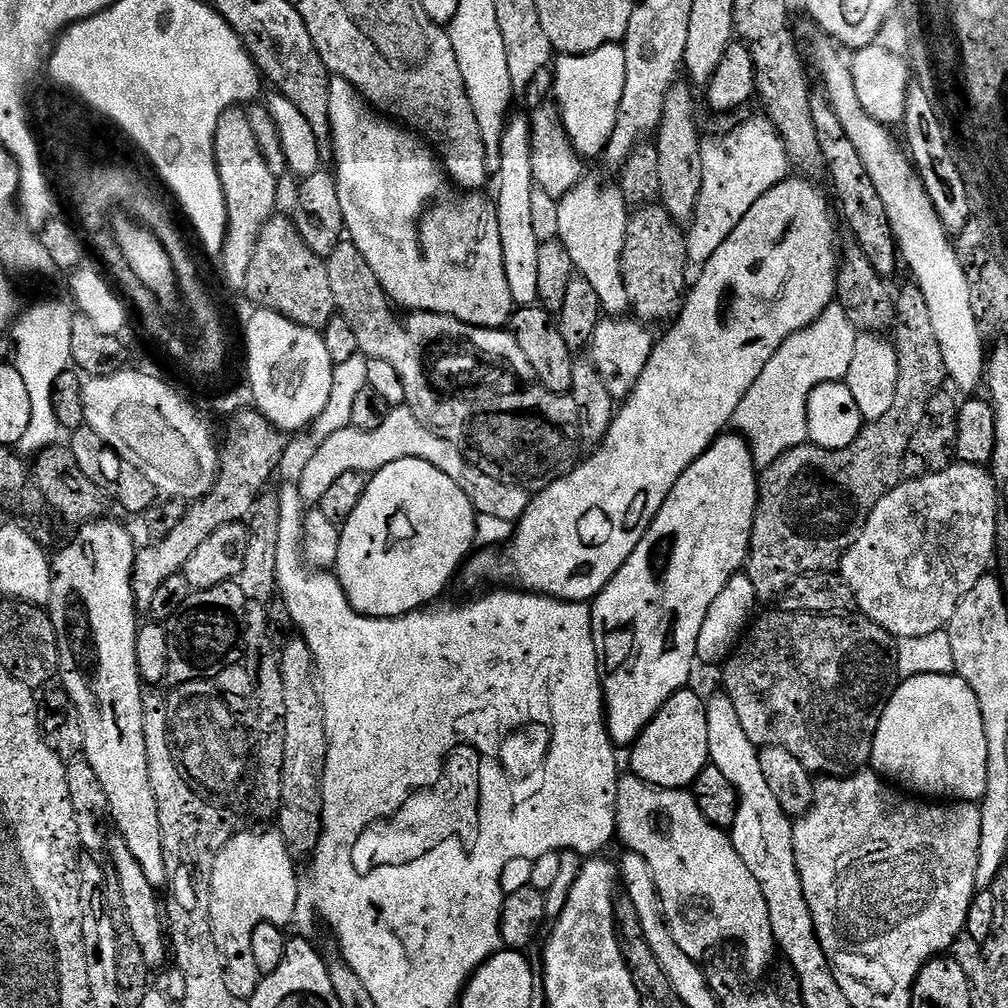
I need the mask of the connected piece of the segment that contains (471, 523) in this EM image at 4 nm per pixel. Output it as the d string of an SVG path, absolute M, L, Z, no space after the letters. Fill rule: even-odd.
M402 458L371 473L357 508L339 529L340 545L334 575L350 606L362 616L391 620L393 616L419 612L425 606L439 601L436 599L451 582L452 575L459 568L461 571L462 565L469 559L473 551L472 544L477 543L477 515L470 498L466 498L466 494L458 490L458 485L446 474L442 474L442 470L438 470L438 466L430 466L430 462L422 462L418 458Z

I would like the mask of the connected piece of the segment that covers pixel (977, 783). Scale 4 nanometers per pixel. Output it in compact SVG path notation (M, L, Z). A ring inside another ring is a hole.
M955 674L907 677L888 700L878 722L870 764L881 777L917 797L939 798L944 802L979 802L986 794L986 730L982 730L982 710L978 710L974 690Z

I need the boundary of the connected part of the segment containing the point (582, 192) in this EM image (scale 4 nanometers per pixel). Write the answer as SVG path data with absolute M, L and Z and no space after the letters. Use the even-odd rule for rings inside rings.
M591 178L581 180L576 188L571 188L558 200L558 238L570 254L573 269L584 276L590 286L594 286L594 294L598 294L601 309L608 314L624 314L629 311L626 286L622 282L622 246L626 238L629 215L630 206L625 203L619 187L600 188L599 182Z

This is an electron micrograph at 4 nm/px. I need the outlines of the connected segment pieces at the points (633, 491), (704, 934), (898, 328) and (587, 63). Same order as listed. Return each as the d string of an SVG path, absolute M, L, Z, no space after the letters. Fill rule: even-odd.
M789 178L783 180L778 186L774 186L754 206L750 206L750 214L734 226L734 234L714 250L714 258L710 258L699 269L700 277L696 280L696 285L687 289L684 302L679 316L671 321L668 333L664 337L657 339L652 346L652 353L646 362L646 370L638 378L632 393L622 401L615 409L612 425L610 426L604 440L596 445L594 451L588 454L588 457L581 459L576 467L563 476L560 480L555 480L550 486L546 486L541 492L535 493L529 499L528 509L520 516L518 523L515 525L512 538L507 546L496 550L480 550L467 561L466 572L476 580L493 580L493 585L508 586L513 589L534 592L538 596L553 596L556 600L574 600L577 602L591 602L596 599L597 594L602 591L608 583L622 570L626 558L634 554L638 542L646 534L646 530L652 525L652 519L658 514L662 502L674 490L678 478L693 464L699 456L707 450L709 446L725 431L724 427L732 424L734 414L738 410L738 402L746 398L746 390L758 382L758 374L766 370L766 362L774 358L774 354L798 330L810 326L818 317L828 309L836 300L836 269L838 267L838 248L836 252L836 228L832 225L832 212L828 209L828 200L824 197L824 192L820 188L815 188L811 184L811 179L800 178L804 180L795 180Z
M631 774L621 775L616 781L616 830L623 846L629 852L642 854L654 874L664 917L670 934L684 954L701 961L703 954L726 940L738 940L744 954L743 971L749 976L760 977L776 958L776 939L770 926L770 906L766 906L766 894L758 886L758 878L750 874L750 866L738 858L738 850L732 845L732 837L725 829L714 826L698 810L698 802L691 791L678 788L656 788Z
M908 282L900 293L895 293L894 303L894 343L898 354L898 390L894 390L894 406L890 406L889 412L882 414L882 418L865 423L858 438L854 438L854 442L850 442L850 446L842 450L826 450L809 442L782 454L778 462L759 473L756 513L746 561L746 574L757 597L775 597L807 572L831 572L839 569L842 558L862 534L874 506L878 506L878 502L886 498L890 490L902 483L904 456L908 452L910 438L914 430L918 430L918 422L926 418L926 406L930 398L934 398L934 394L945 387L946 373L942 346L934 335L930 309L926 306L926 298L922 298L922 290L915 283Z
M607 44L581 56L561 55L554 64L554 97L560 109L566 134L571 138L576 153L581 158L599 157L614 134L614 122L618 122L618 106L622 102L622 90L626 90L626 54L623 45Z

